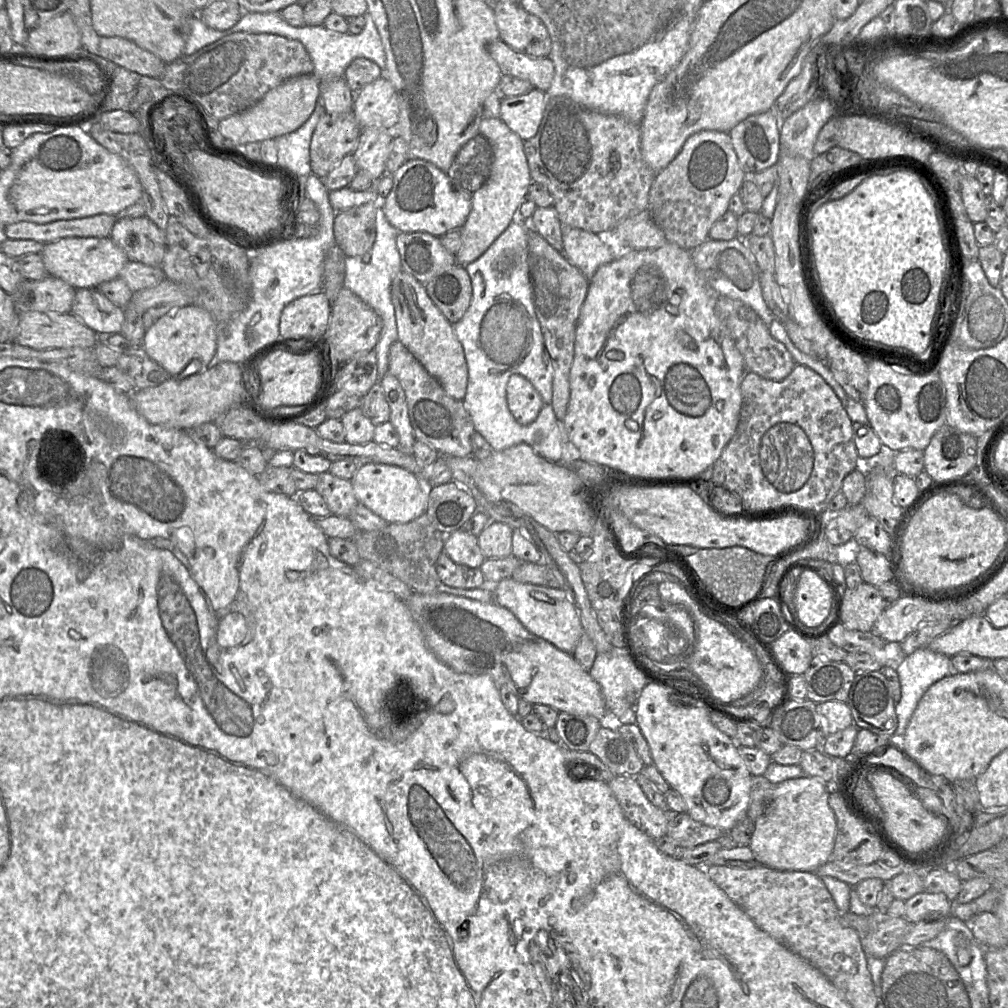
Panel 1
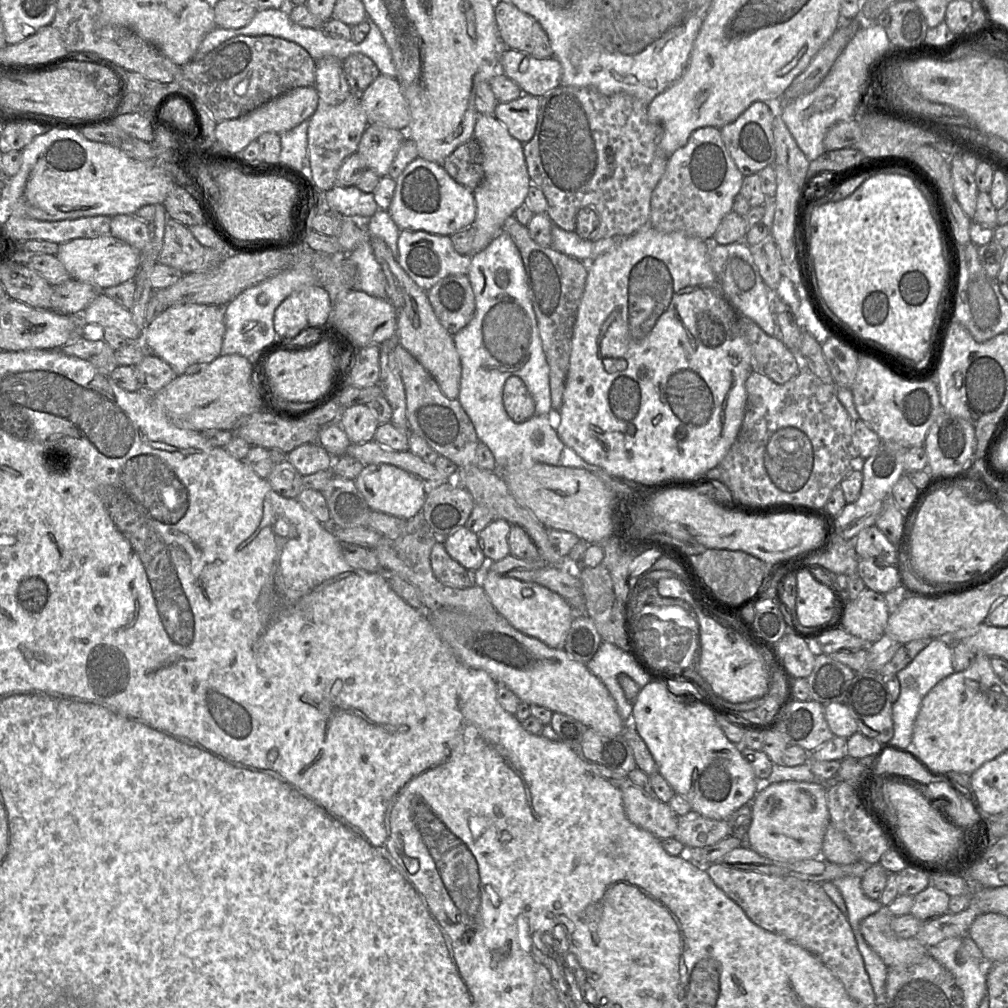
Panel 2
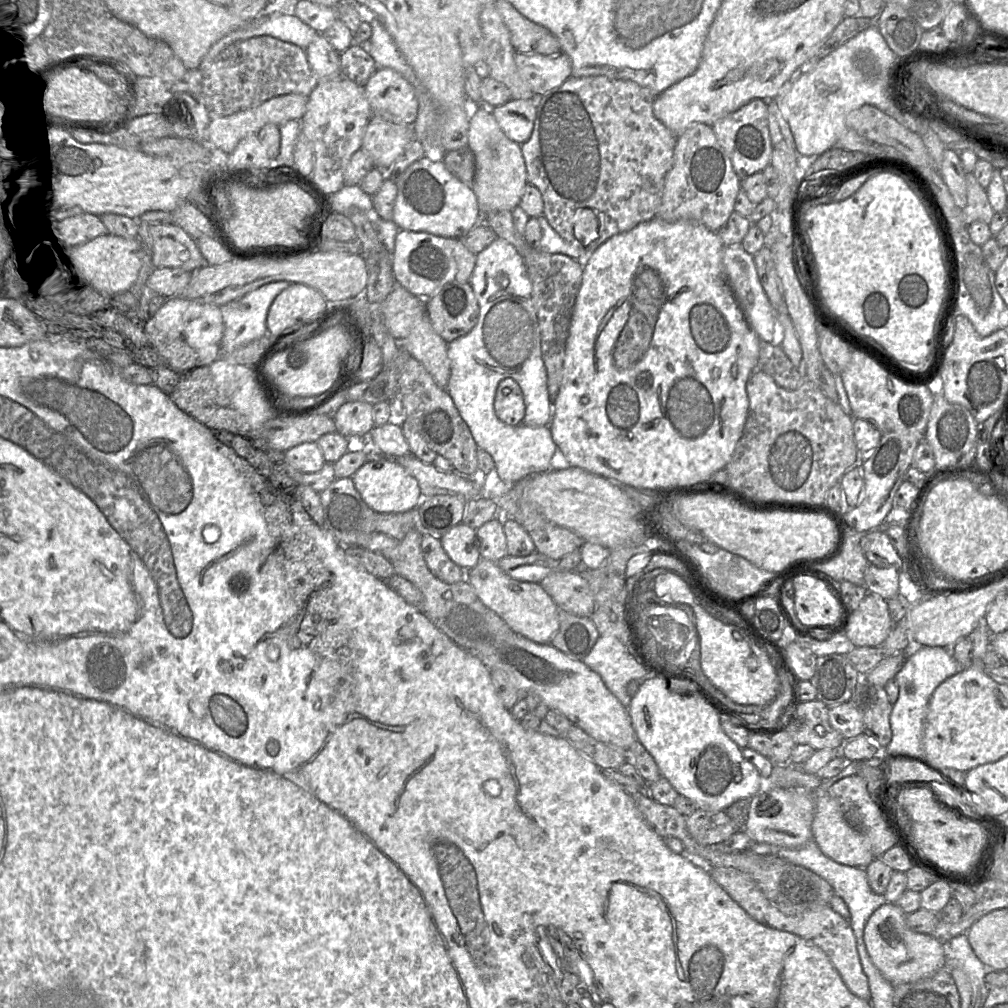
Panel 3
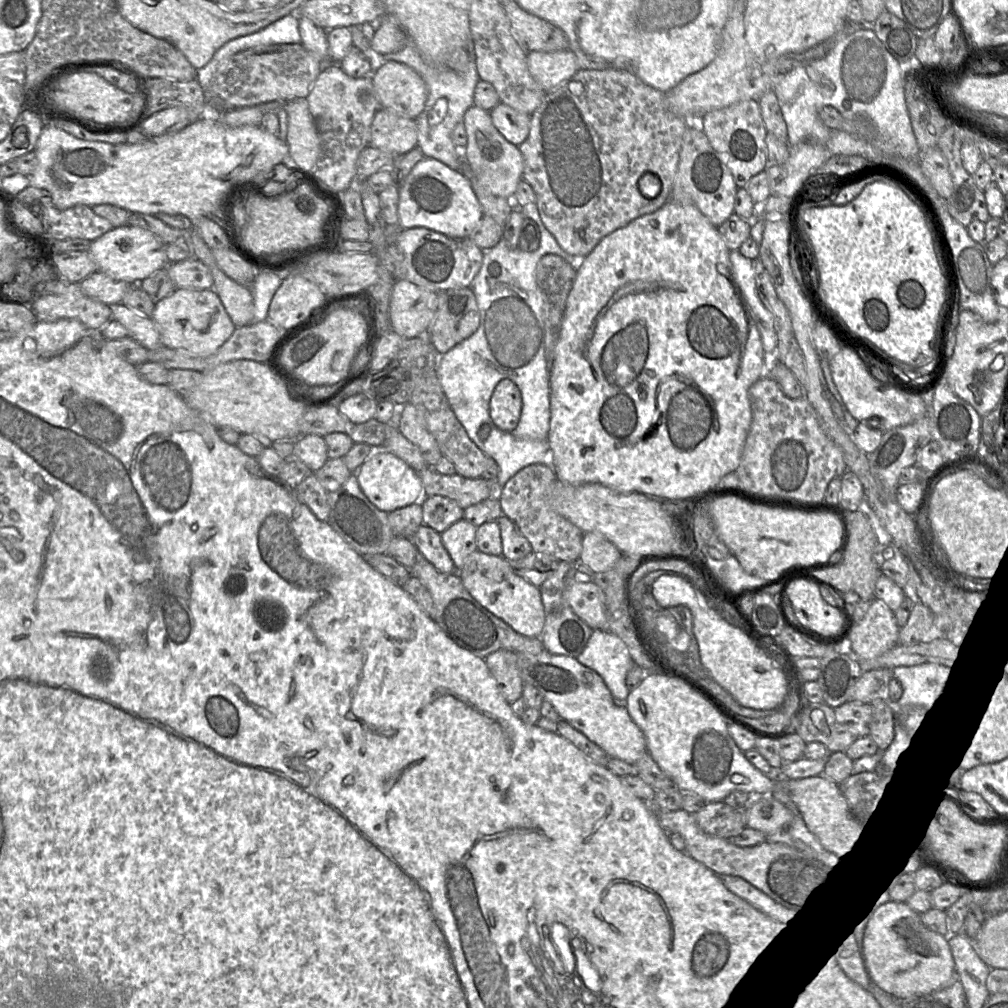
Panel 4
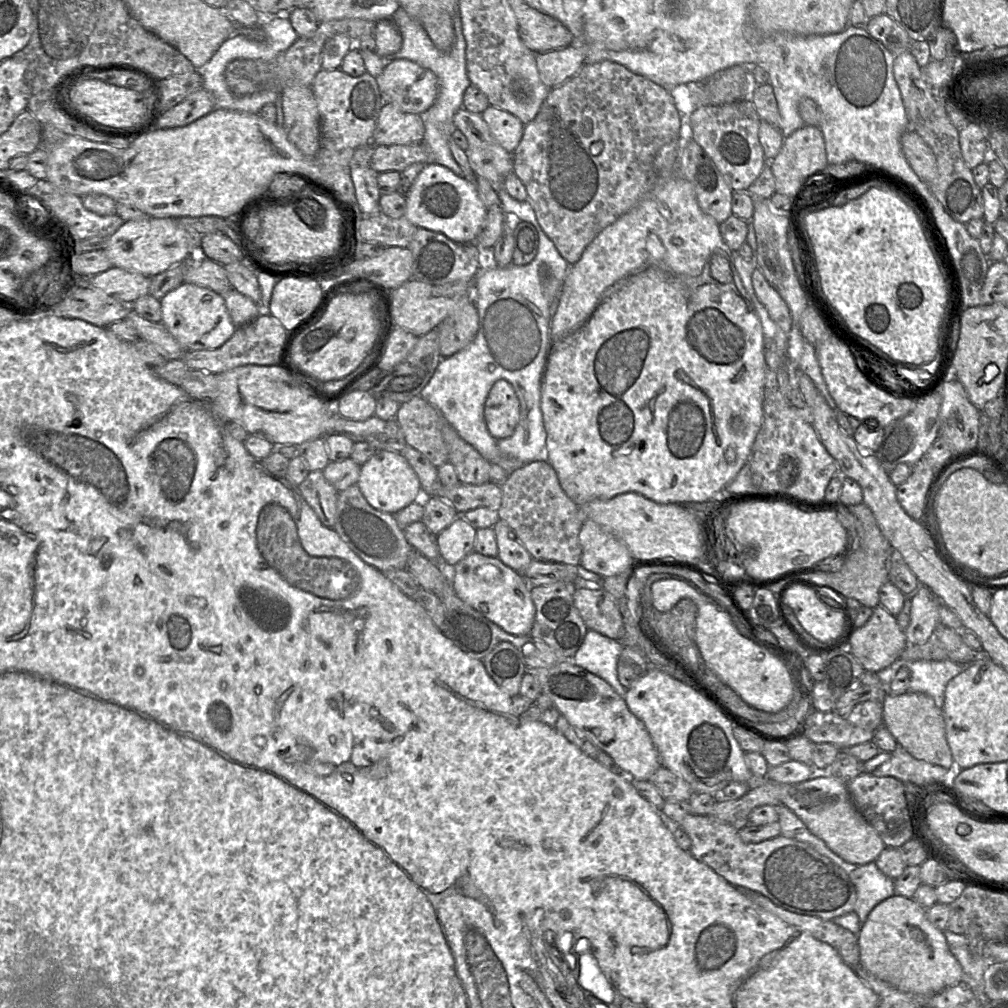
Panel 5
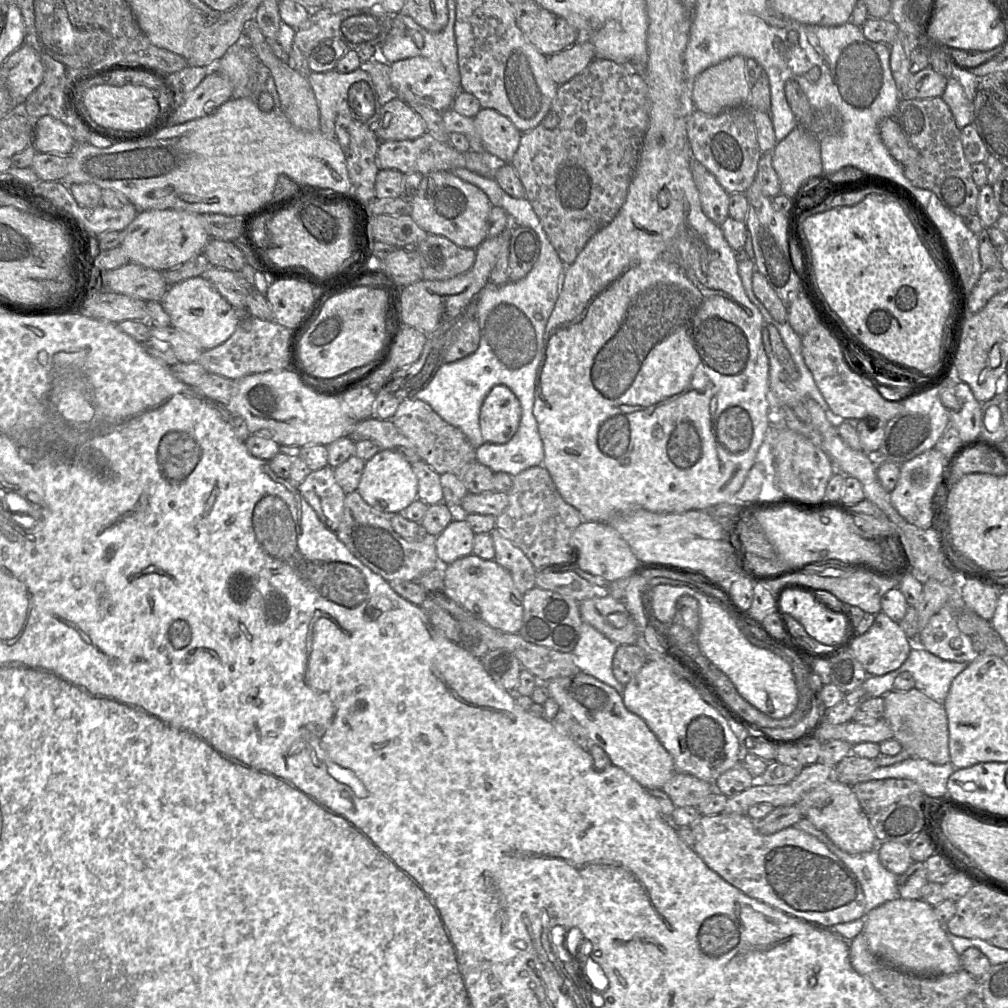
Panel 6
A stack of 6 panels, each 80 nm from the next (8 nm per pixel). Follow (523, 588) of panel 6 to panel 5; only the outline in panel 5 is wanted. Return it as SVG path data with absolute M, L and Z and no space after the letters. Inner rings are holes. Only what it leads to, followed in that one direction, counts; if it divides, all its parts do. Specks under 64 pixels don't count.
M499 519L493 528L497 540L498 558L516 572L524 572L533 560L531 554L505 521Z

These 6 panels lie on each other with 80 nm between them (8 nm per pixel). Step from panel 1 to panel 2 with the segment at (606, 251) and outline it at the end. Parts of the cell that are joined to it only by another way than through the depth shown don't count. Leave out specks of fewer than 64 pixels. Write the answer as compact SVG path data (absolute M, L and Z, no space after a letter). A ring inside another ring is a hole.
M552 223L551 247L586 264L594 257L594 243L589 239L583 239L575 231L565 231Z

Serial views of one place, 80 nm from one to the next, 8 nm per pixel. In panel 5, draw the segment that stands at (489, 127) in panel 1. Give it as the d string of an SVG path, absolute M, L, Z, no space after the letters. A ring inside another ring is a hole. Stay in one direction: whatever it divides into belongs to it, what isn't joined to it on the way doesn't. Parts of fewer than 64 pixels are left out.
M461 108L455 113L453 123L455 128L459 129L467 139L468 146L465 152L472 168L485 178L495 191L504 189L505 177L513 172L513 153L507 152L493 138L481 114L472 113Z

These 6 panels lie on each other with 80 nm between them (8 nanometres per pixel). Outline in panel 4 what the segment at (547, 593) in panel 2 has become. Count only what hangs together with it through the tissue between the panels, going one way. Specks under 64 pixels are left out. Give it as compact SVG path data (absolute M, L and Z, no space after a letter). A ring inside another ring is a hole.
M476 550L466 558L456 574L475 600L517 633L526 637L540 637L545 624L540 588L518 576L504 557L488 555Z

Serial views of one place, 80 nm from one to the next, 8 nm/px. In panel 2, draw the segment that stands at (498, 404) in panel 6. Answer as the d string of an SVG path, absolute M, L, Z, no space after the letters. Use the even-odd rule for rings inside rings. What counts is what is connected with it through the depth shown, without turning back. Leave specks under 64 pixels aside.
M517 376L506 379L502 401L507 415L515 423L523 423L534 415L534 401L524 382Z

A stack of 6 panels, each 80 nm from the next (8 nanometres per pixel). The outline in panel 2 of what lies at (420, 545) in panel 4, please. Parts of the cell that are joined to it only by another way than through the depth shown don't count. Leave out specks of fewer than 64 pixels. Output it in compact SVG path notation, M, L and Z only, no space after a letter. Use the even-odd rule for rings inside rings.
M442 540L434 544L430 563L435 577L446 586L464 589L479 584L481 572L470 571L454 560L446 551Z

